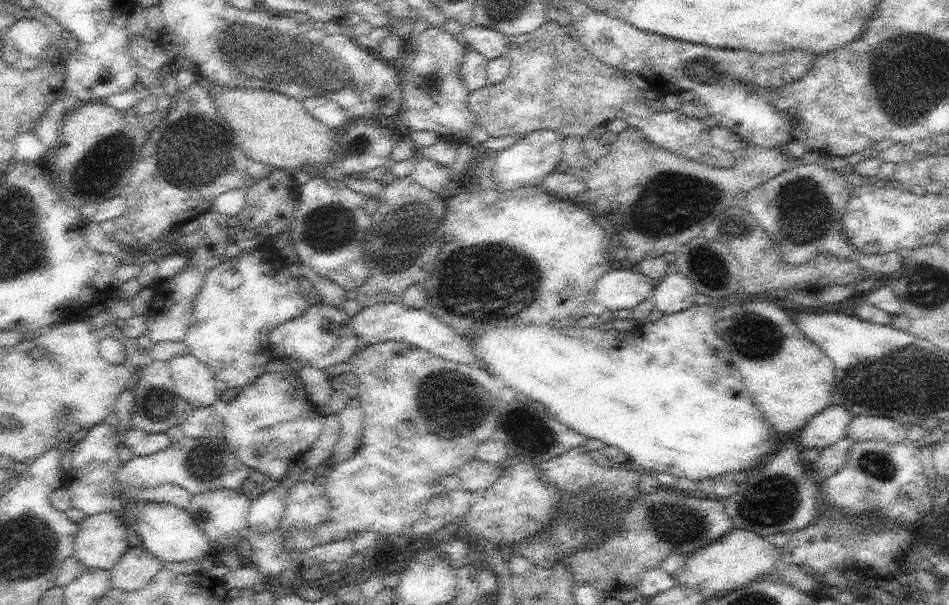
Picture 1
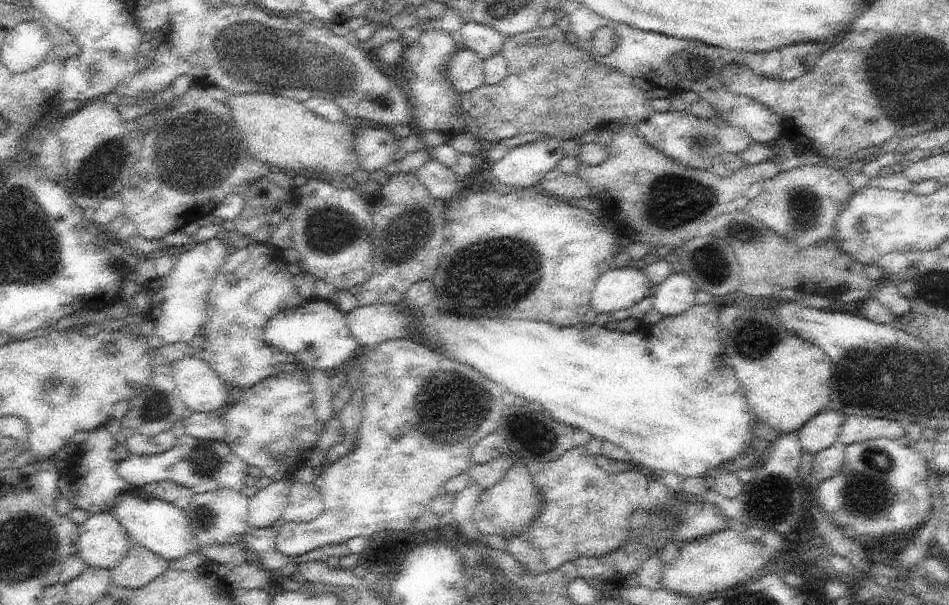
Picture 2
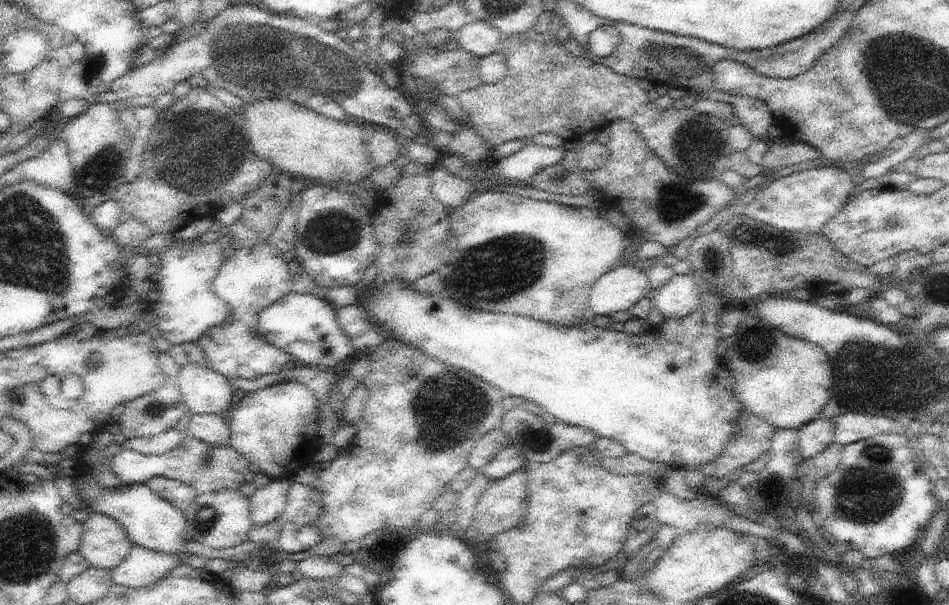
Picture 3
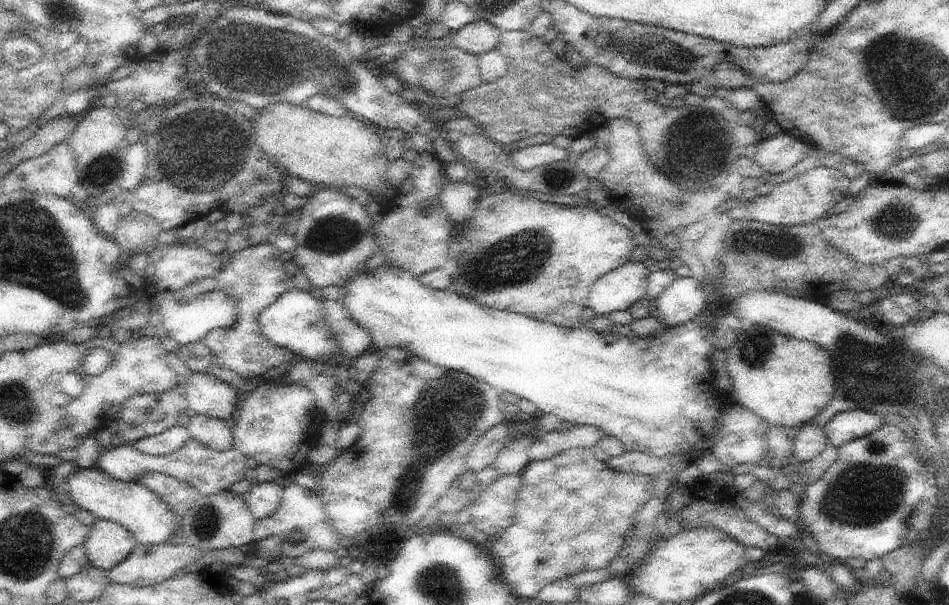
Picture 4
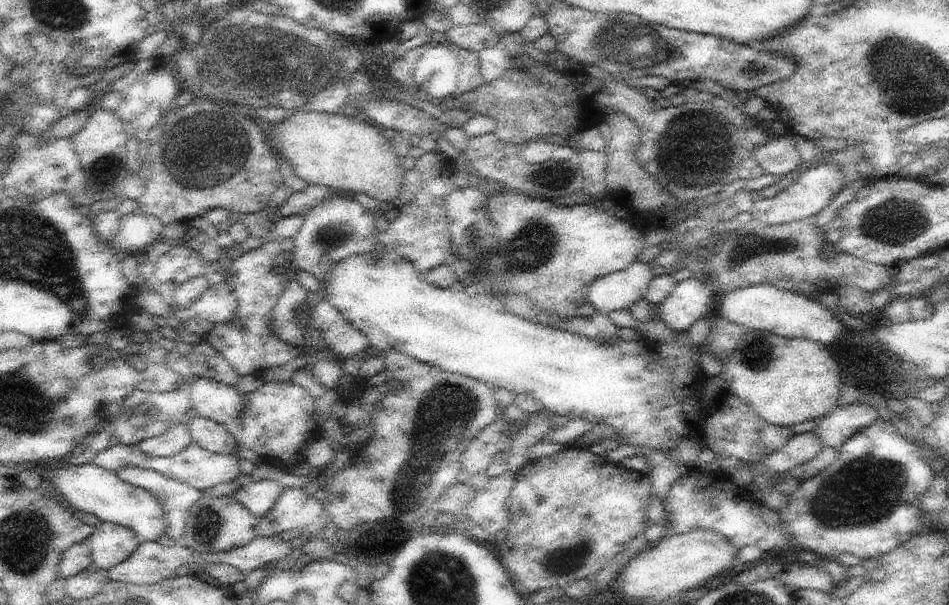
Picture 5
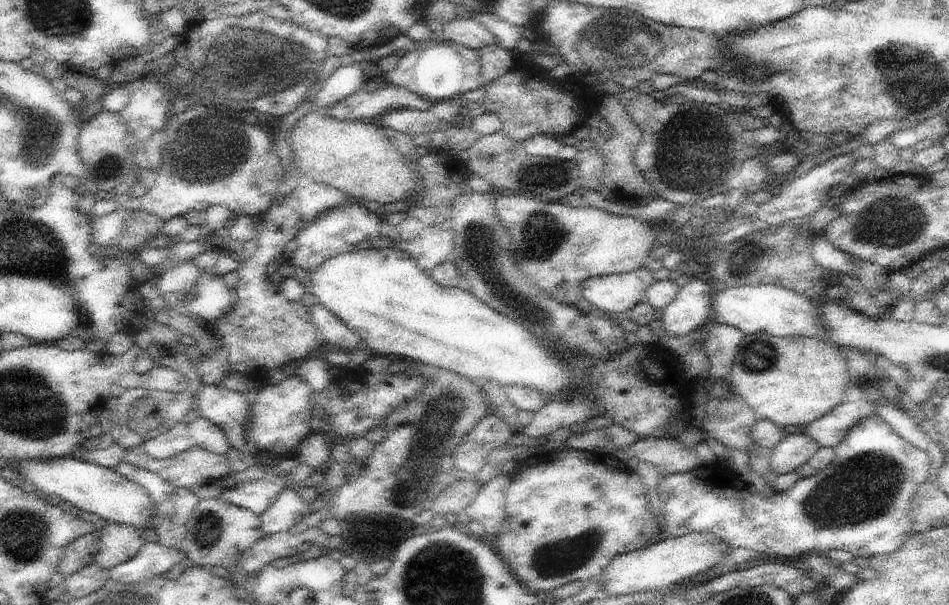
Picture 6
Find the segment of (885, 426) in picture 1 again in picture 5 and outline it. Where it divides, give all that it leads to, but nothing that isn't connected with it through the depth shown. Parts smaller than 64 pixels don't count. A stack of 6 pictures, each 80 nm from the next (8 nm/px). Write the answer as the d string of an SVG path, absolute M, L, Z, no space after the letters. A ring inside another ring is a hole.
M863 402L840 405L822 417L812 432L824 447L838 450L844 442L871 425L880 415L880 411Z

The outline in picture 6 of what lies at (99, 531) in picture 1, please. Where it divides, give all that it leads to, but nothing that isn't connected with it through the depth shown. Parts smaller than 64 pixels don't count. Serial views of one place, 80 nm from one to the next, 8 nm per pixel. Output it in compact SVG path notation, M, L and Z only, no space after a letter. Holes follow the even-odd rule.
M108 522L100 532L101 547L95 563L107 571L134 558L147 543L142 528L132 525Z

